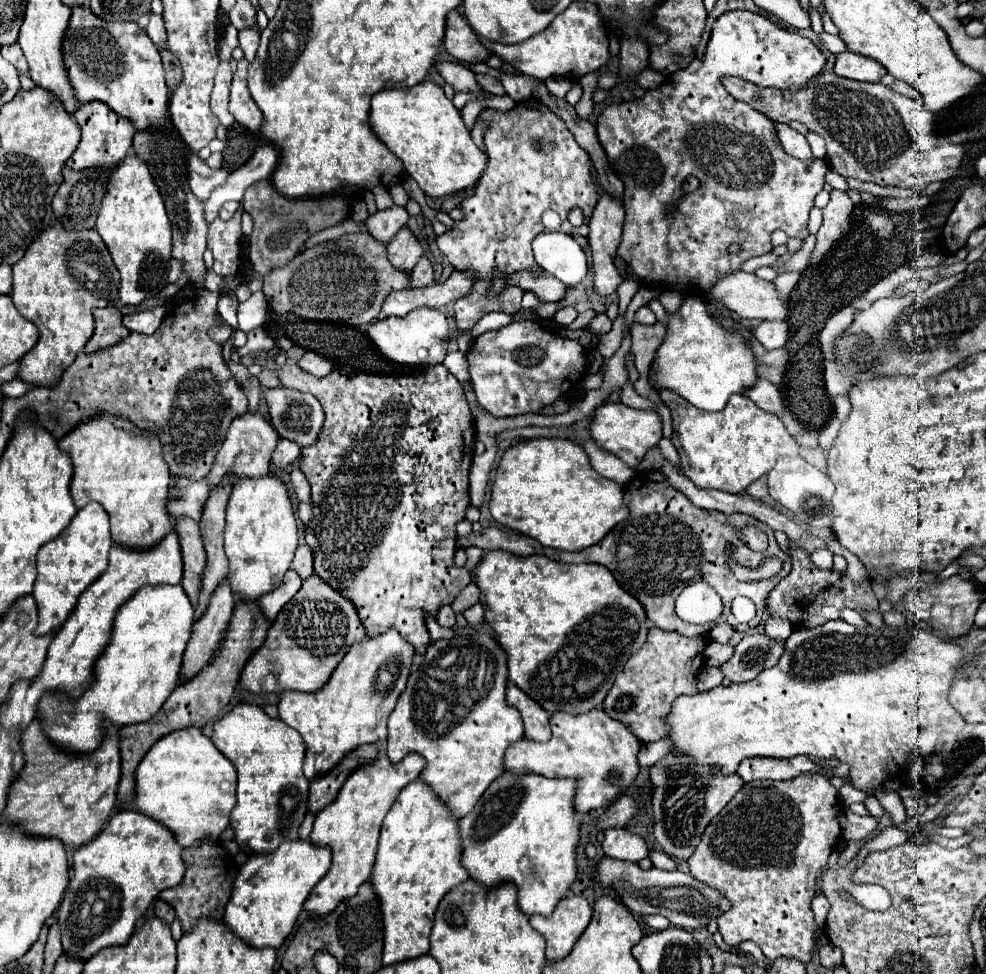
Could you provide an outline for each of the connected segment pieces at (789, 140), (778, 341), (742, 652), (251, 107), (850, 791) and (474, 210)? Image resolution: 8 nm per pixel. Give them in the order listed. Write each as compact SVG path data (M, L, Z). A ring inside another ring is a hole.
M776 124L776 132L778 132L778 138L780 138L782 148L784 148L790 156L800 158L800 160L812 160L812 158L814 158L808 140L806 140L800 132L792 130L788 124Z
M760 322L754 328L754 336L756 340L766 348L766 350L774 350L774 348L782 348L788 342L788 334L790 334L790 326L788 322Z
M764 632L746 634L736 646L734 656L720 668L724 676L728 676L732 682L748 682L754 680L760 674L760 670L774 666L784 654L784 648L784 642L774 640Z
M242 58L238 62L238 70L234 74L230 88L230 112L242 126L250 128L252 132L258 132L264 122L264 116L248 92L246 76L248 76L248 60Z
M846 784L846 788L844 788L844 796L838 796L838 798L840 798L840 802L842 802L844 806L850 806L852 802L864 802L866 794L864 794L862 790L858 790L858 788Z
M540 100L518 102L508 112L484 110L478 120L486 120L490 124L490 130L484 136L490 170L486 170L474 186L474 194L458 204L464 218L454 222L446 234L436 238L440 252L458 272L472 272L476 276L470 294L454 304L456 326L464 332L472 330L472 326L488 312L514 314L520 310L524 290L518 286L508 286L500 300L480 300L480 292L484 292L492 268L500 268L508 274L518 270L544 274L544 268L536 264L530 246L532 240L544 232L544 224L540 220L542 214L546 210L558 212L562 218L560 232L574 234L568 214L570 210L580 208L584 214L584 224L580 230L576 228L576 234L588 236L588 220L602 194L600 186L594 182L588 152L578 146L564 120ZM534 138L540 138L540 150L532 146Z

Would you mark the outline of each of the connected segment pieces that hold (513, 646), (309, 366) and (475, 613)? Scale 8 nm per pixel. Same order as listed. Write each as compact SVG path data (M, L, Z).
M492 550L488 554L484 554L484 558L480 560L480 564L476 566L476 584L482 592L482 600L484 600L484 606L486 606L486 622L492 626L498 642L502 644L502 648L506 650L508 654L508 670L510 670L510 680L522 688L530 698L534 698L538 704L542 704L544 710L548 712L556 712L556 710L562 710L562 712L570 712L570 714L582 714L582 712L590 712L592 708L600 708L608 690L612 688L614 684L614 678L616 674L624 668L626 660L636 654L640 650L640 646L646 642L646 634L648 634L648 628L650 628L650 620L646 616L646 610L642 608L642 604L632 596L628 594L622 586L618 586L618 582L614 580L612 572L600 564L592 564L592 562L586 562L586 564L562 564L562 562L554 562L546 556L516 556L516 554L508 554L506 550Z
M306 352L306 354L302 356L302 360L298 362L298 366L300 366L302 370L314 374L314 376L326 376L326 374L330 374L330 370L334 368L328 358L324 358L322 354L316 354L316 352Z
M476 602L474 606L470 606L466 612L464 612L464 618L470 622L470 624L480 624L482 618L484 618L484 606L480 602Z

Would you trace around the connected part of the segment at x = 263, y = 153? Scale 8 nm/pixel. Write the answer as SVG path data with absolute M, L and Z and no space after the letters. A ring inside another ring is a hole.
M262 144L256 148L256 152L252 154L252 158L240 166L238 170L230 172L228 180L224 186L216 188L212 192L212 196L204 202L204 212L206 212L206 220L212 222L218 218L218 210L222 208L224 202L228 200L242 200L242 194L248 186L252 186L258 180L270 178L274 168L278 164L278 148L274 148L274 144Z

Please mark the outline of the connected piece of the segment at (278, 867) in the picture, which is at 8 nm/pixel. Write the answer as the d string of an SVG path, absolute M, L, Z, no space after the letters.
M288 840L274 852L252 854L234 880L236 888L226 904L224 922L254 948L280 948L292 932L312 888L328 872L330 860L332 854L328 846L316 846L308 840Z

